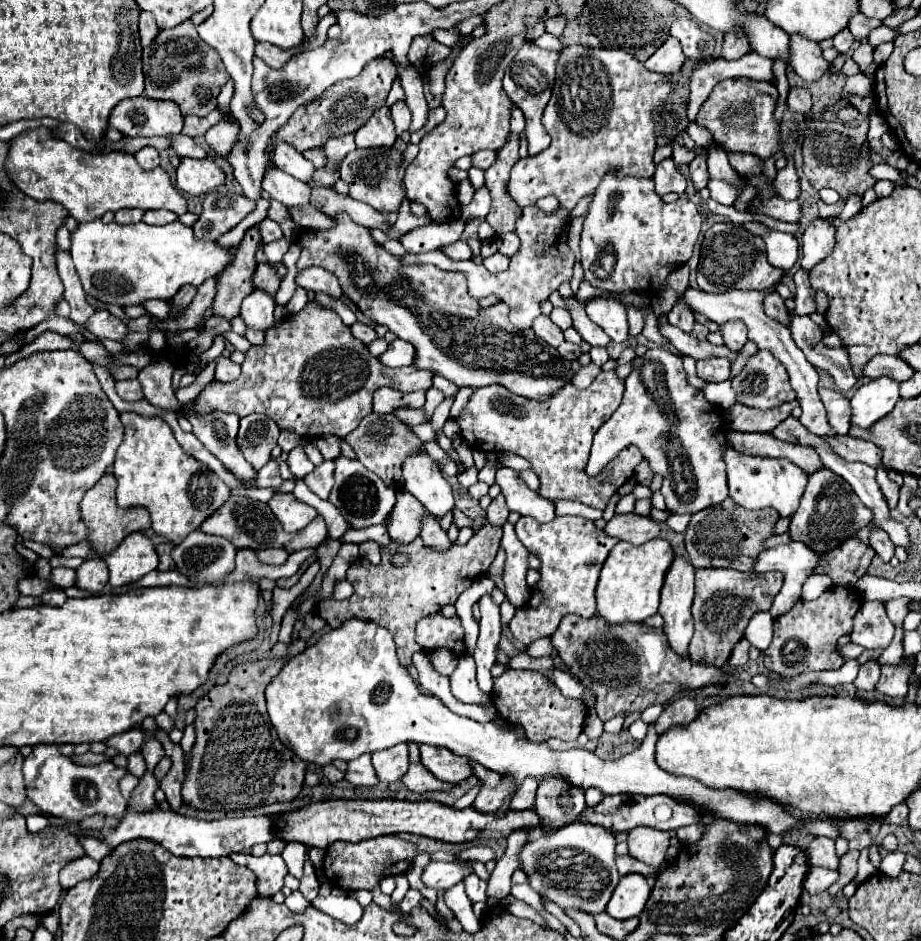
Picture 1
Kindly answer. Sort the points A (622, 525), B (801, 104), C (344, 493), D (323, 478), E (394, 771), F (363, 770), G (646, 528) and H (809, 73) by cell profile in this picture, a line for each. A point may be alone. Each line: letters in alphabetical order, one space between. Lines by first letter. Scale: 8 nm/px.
A G
B
C
D
E
F
H

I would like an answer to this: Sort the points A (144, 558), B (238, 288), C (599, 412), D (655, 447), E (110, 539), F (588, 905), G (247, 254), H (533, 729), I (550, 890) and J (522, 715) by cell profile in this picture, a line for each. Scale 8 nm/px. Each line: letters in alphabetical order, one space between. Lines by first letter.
A
B G
C
D
E
F I
H J

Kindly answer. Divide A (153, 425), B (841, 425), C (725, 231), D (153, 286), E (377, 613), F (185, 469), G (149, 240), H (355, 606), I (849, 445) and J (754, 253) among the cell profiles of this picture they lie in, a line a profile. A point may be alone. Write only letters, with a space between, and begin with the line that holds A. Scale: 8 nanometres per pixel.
A F
B
C J
D G
E H
I

